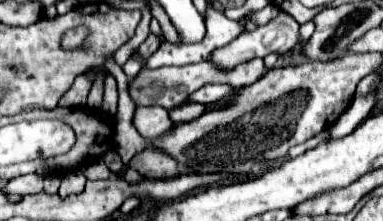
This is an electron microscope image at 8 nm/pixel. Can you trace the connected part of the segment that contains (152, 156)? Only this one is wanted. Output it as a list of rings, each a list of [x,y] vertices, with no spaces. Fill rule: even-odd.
[[[144,149],[140,151],[134,159],[132,159],[132,167],[144,175],[144,177],[152,177],[152,179],[160,179],[160,177],[174,177],[178,173],[178,163],[162,153],[162,151],[154,151],[154,149]]]

